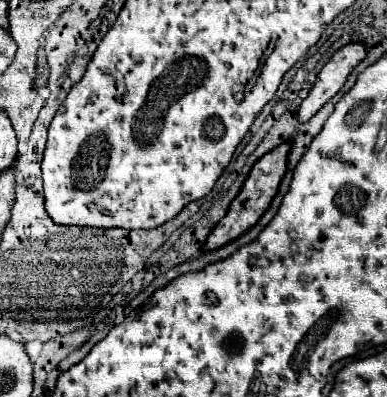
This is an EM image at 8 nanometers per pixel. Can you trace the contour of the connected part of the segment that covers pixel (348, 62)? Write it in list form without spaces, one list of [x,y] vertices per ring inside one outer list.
[[[353,41],[353,43],[347,43],[345,47],[341,47],[317,75],[317,81],[315,81],[313,89],[309,91],[309,97],[299,107],[297,121],[299,123],[309,121],[331,97],[335,97],[335,93],[345,85],[349,73],[365,57],[367,57],[367,47],[361,41]]]

